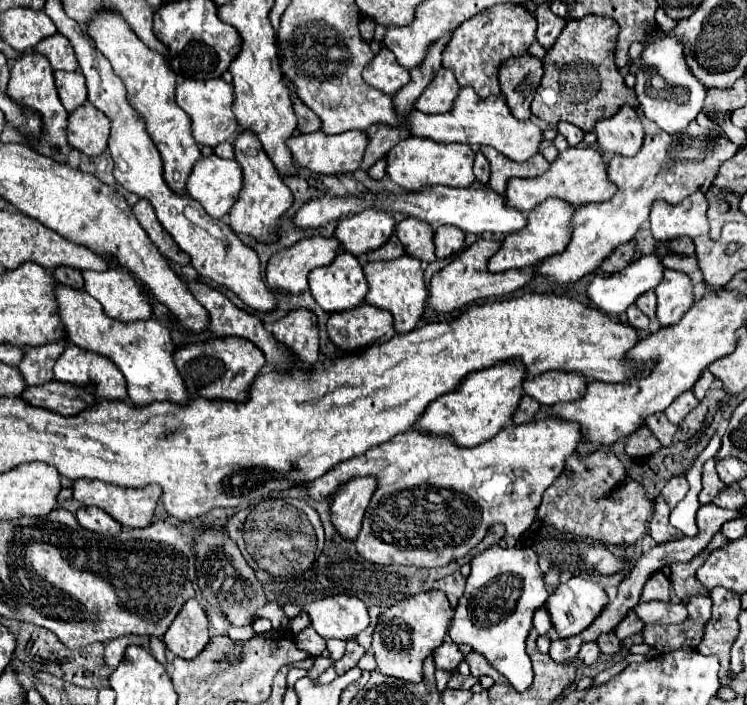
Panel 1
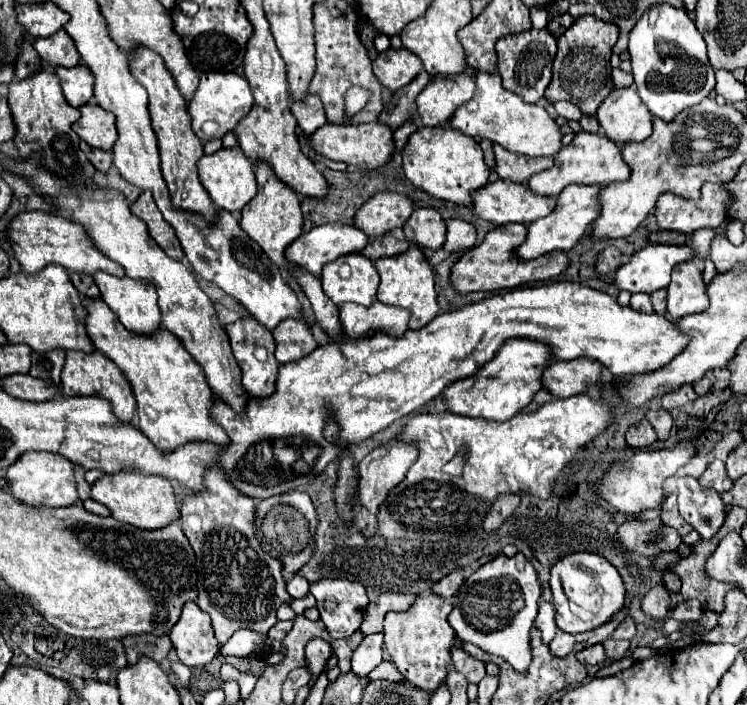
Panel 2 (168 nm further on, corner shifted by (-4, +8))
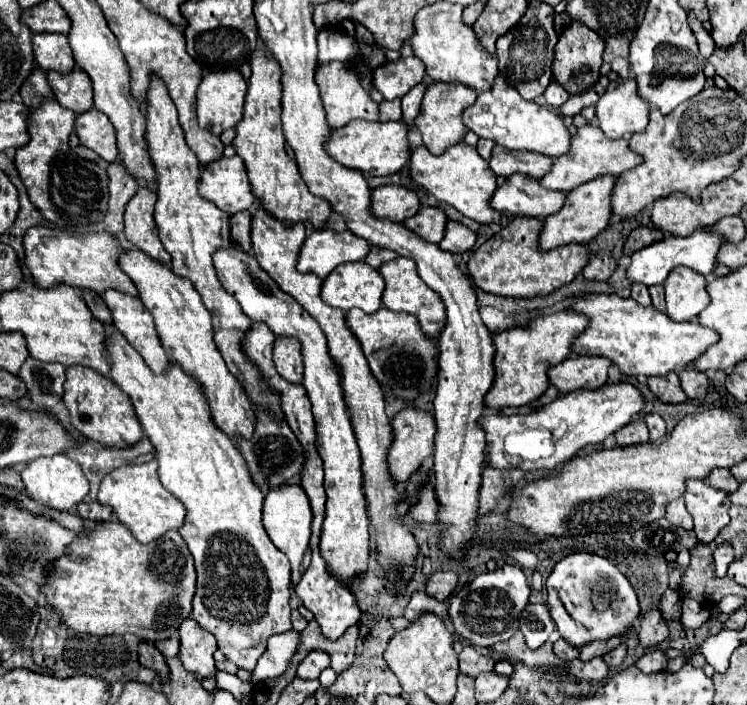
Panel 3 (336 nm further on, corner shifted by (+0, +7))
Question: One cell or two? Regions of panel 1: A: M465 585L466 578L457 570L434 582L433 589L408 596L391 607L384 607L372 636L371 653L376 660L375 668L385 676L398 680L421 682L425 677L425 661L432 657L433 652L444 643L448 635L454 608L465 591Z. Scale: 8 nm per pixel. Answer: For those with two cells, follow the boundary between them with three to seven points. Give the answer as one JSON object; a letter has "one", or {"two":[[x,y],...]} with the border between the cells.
{"A":{"two":[[433,589],[439,590],[453,609]]}}

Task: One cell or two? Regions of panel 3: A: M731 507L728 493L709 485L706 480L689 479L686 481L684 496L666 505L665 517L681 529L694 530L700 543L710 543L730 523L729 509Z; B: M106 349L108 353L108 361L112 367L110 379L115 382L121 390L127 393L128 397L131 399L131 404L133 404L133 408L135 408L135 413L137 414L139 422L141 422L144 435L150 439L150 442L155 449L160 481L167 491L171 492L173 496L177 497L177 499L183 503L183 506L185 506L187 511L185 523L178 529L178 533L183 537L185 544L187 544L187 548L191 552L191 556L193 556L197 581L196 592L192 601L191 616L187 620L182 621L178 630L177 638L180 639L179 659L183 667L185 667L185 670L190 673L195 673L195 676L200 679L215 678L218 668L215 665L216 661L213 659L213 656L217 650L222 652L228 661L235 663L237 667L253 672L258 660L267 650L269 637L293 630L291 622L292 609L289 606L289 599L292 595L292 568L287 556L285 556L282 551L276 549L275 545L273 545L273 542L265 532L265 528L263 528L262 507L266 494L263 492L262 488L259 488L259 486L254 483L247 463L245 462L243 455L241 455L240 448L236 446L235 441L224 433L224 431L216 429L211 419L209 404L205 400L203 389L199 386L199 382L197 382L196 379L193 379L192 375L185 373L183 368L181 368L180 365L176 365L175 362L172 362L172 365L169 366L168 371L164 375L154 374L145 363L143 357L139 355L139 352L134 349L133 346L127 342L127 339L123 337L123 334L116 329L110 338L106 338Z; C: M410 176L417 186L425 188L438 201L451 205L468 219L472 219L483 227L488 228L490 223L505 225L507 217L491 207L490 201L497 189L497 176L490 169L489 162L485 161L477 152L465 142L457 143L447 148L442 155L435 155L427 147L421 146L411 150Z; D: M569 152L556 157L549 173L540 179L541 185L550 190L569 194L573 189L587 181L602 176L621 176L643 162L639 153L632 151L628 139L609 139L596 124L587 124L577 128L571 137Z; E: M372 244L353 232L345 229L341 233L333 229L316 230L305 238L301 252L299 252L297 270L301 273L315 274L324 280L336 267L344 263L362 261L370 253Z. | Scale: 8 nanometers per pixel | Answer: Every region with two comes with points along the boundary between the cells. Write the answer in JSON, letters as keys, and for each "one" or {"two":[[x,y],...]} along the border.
{"A":{"two":[[684,496],[685,508],[692,518],[694,529]]},"B":{"two":[[190,618],[214,637],[218,649]]},"C":"one","D":"one","E":"one"}

